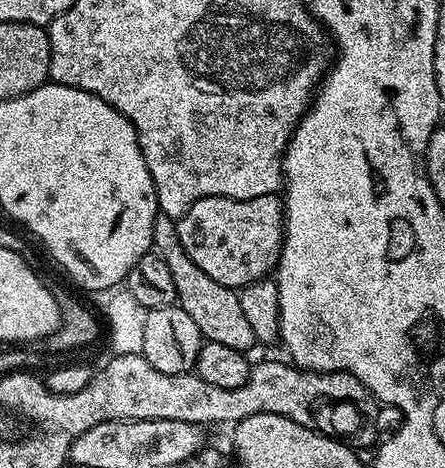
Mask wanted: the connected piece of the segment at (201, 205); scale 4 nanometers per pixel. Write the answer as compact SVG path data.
M278 194L256 196L252 200L205 198L196 200L177 219L184 252L212 280L231 288L241 288L267 277L277 267L284 237L284 202Z

